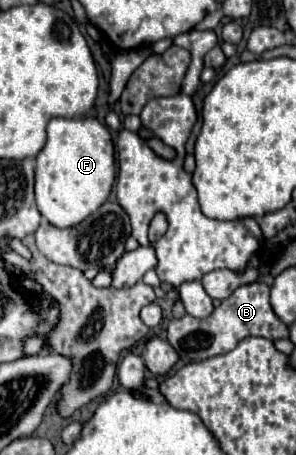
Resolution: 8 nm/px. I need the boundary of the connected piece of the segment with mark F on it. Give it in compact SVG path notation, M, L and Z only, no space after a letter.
M53 118L47 126L47 144L37 154L35 166L39 212L57 228L77 226L109 198L113 182L115 156L107 126L95 118Z

